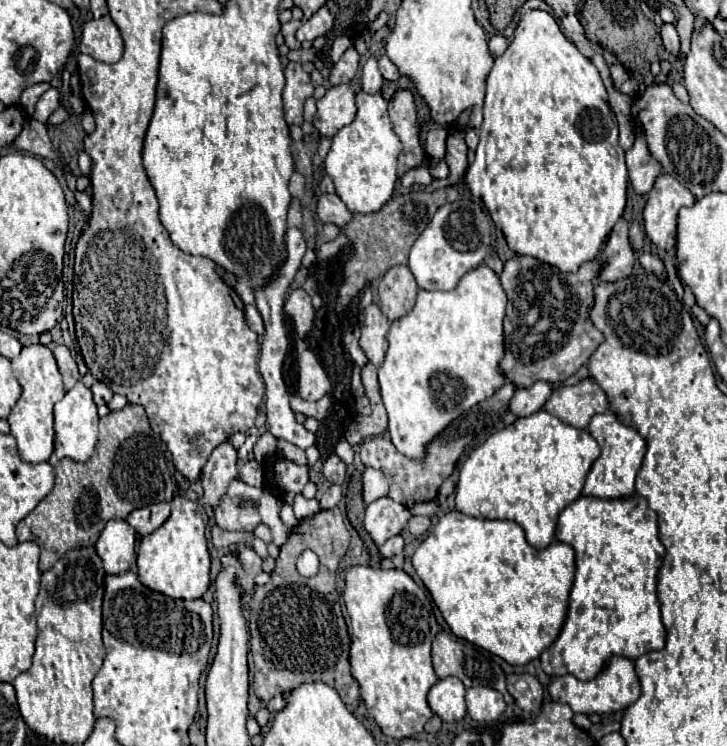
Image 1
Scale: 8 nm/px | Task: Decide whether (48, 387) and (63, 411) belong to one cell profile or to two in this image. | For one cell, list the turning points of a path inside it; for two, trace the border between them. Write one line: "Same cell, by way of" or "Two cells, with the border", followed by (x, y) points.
Two cells, with the border (49, 462), (50, 456), (54, 454), (55, 448), (55, 430), (53, 415), (54, 404), (56, 404), (56, 402), (59, 402), (65, 396), (65, 391)

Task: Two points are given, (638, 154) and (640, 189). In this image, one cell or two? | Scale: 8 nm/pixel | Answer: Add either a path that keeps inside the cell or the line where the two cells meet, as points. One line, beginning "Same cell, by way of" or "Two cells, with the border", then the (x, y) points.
Same cell, by way of (637, 172)

